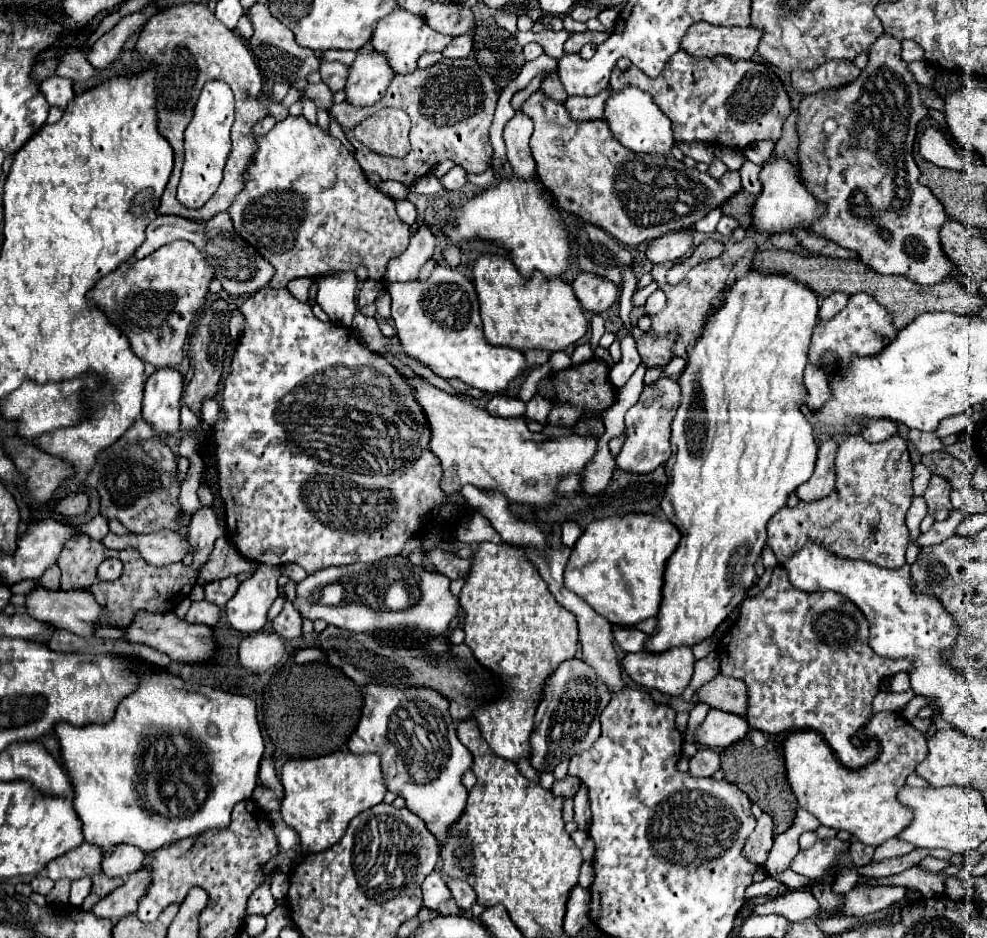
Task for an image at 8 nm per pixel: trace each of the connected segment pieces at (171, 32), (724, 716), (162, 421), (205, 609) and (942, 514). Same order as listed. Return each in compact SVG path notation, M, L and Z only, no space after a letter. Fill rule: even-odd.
M195 3L175 5L163 13L153 15L143 27L135 49L155 69L157 127L159 127L159 133L171 143L175 151L175 167L165 187L165 193L161 197L159 213L161 215L175 213L187 219L211 219L215 213L227 211L233 205L239 191L243 189L241 175L255 153L255 139L253 139L251 127L253 123L257 123L261 117L267 115L267 109L263 107L259 99L263 77L255 65L251 51L247 49L243 39L235 35L231 29L227 29L207 7L195 5ZM211 79L225 81L235 95L235 123L231 127L231 153L225 163L221 187L203 207L189 209L177 201L177 183L179 183L179 175L183 167L183 133L189 121L193 119L193 111L195 111L195 103L199 99L201 87Z
M711 709L697 729L697 741L707 747L727 747L749 733L749 723L745 717L727 713L721 709Z
M175 367L157 369L145 383L143 419L153 425L161 437L179 429L179 409L183 395L183 375Z
M195 601L191 605L191 609L187 611L185 615L185 621L189 623L203 623L203 625L209 625L209 627L215 627L217 621L221 617L221 609L209 601Z
M931 475L923 497L925 497L925 501L929 505L929 513L935 517L935 521L941 521L941 519L949 517L949 511L951 511L949 493L951 491L953 491L953 487L951 487L949 481L945 481L939 475Z

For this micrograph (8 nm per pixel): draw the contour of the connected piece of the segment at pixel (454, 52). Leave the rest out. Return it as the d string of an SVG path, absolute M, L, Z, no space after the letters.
M469 31L465 35L459 35L455 37L449 47L445 47L443 55L449 57L449 59L461 59L461 57L473 57L473 47L477 43L477 33L475 31Z

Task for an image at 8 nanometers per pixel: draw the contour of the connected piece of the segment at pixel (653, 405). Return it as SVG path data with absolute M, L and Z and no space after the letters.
M659 377L655 383L645 385L639 401L625 415L625 445L619 455L615 455L615 467L629 473L649 473L655 471L671 457L669 447L669 425L677 411L679 387L669 377Z

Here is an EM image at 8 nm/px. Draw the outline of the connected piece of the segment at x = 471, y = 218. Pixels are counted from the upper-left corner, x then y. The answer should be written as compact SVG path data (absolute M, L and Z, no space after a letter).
M501 181L497 187L483 191L463 205L461 215L453 221L453 225L457 227L457 235L461 239L479 237L507 247L511 251L509 259L521 273L525 273L525 277L529 277L533 269L541 271L543 275L561 277L567 269L569 241L565 227L555 213L551 199L543 199L541 189L531 181Z

